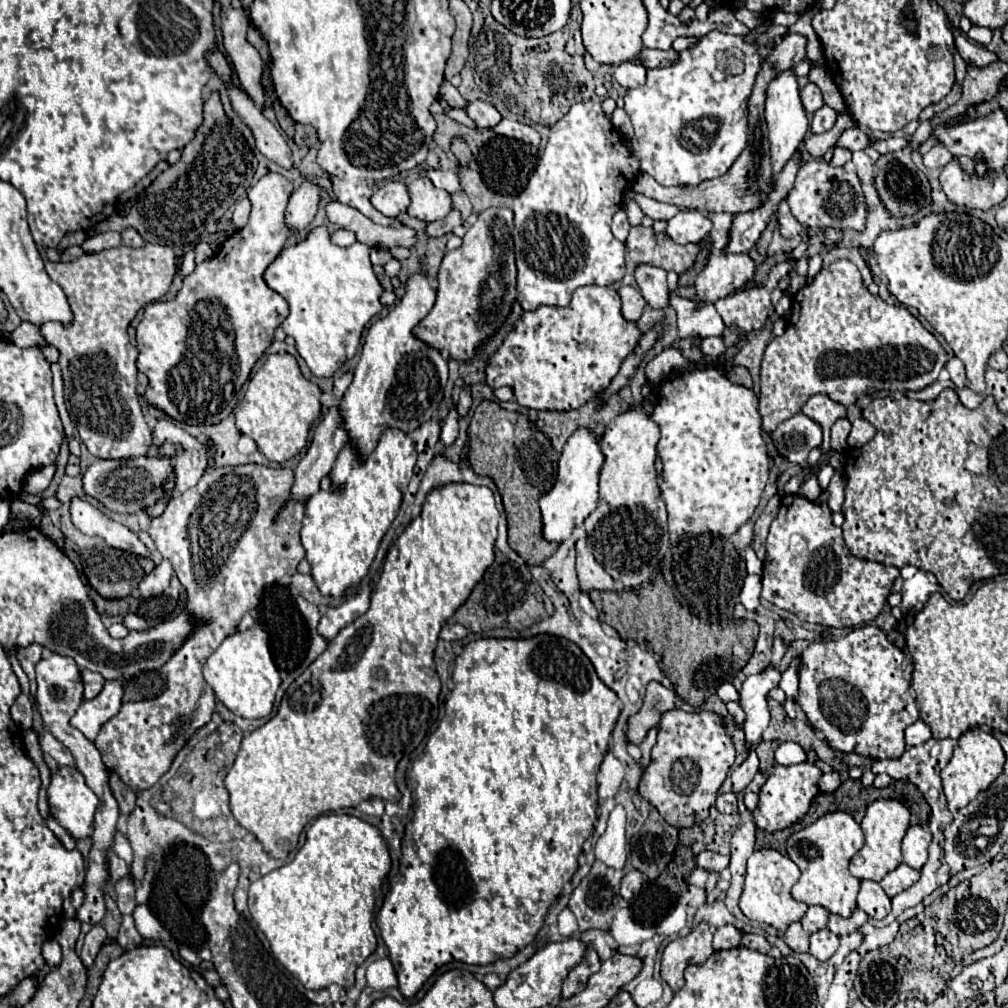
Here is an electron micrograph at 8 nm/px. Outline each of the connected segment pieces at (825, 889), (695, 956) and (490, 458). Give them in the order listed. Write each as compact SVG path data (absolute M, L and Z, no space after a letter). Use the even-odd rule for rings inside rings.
M827 812L811 826L801 828L799 832L791 834L787 840L787 854L799 866L801 878L793 886L791 894L795 900L805 904L819 904L831 914L839 914L849 918L855 910L855 898L859 892L859 880L853 878L847 870L849 860L861 850L863 846L863 830L847 812Z
M701 922L685 938L677 938L665 946L661 958L661 976L673 992L685 984L683 972L691 962L703 964L713 954L711 942L713 932L707 922Z
M481 402L473 414L467 430L469 436L469 464L477 476L489 476L505 506L509 526L509 546L527 562L541 564L555 552L555 546L541 534L539 498L553 488L555 466L553 446L549 438L533 428L529 420L517 412L507 412L495 402Z

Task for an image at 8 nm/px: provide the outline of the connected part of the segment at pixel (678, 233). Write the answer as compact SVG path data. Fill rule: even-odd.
M691 210L691 212L679 212L671 220L667 220L667 234L677 244L689 244L689 242L701 242L703 236L711 230L711 222L705 214Z

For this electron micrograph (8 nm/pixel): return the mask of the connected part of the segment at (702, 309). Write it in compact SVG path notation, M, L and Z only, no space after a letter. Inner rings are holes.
M671 270L669 272L669 288L671 288L671 306L677 312L677 340L687 338L687 336L699 336L699 338L707 338L707 336L721 336L723 334L723 320L717 314L715 306L697 306L691 300L679 298L675 296L675 288L677 288L677 274Z

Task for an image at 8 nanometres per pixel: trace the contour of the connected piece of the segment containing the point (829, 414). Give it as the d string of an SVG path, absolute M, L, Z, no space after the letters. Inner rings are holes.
M817 394L817 396L811 396L811 398L805 402L805 406L801 408L801 412L803 412L805 416L813 418L813 422L817 422L817 424L823 428L825 439L822 440L820 449L822 453L826 453L831 448L831 426L833 426L835 420L839 420L839 418L845 416L845 406L829 400L829 398L823 396L823 394Z

